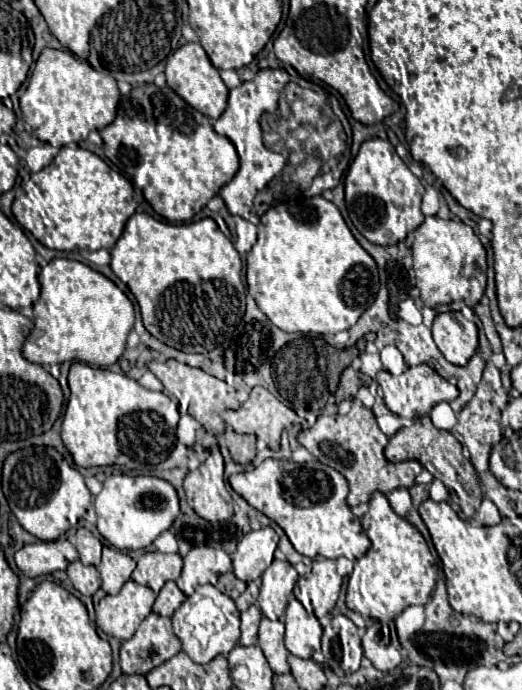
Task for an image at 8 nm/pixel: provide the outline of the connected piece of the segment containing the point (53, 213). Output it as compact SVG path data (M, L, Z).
M77 143L60 148L60 152L52 160L52 164L48 164L40 172L32 174L32 180L34 182L31 182L30 177L23 185L24 193L14 200L12 212L14 212L16 220L34 238L38 238L46 248L52 248L52 250L74 250L74 248L82 248L82 250L106 248L106 250L110 250L116 244L118 236L122 234L126 220L136 210L134 188L132 188L130 180L124 178L122 174L114 172L102 158L81 148Z

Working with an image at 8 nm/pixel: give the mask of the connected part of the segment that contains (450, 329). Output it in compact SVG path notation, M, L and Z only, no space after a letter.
M460 312L438 314L432 336L444 358L456 366L466 366L478 350L478 328Z

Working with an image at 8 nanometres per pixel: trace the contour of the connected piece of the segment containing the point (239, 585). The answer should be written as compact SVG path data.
M228 572L228 574L220 576L220 580L218 580L216 588L218 588L218 590L222 590L222 592L224 592L226 596L230 596L232 600L236 600L236 598L246 590L246 584L244 584L242 580L238 580L232 572Z

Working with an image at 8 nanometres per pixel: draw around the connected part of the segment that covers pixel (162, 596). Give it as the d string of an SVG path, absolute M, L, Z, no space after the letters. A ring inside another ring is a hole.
M166 582L164 588L160 590L152 610L160 616L172 616L184 600L186 600L186 596L180 592L180 588L174 582Z

